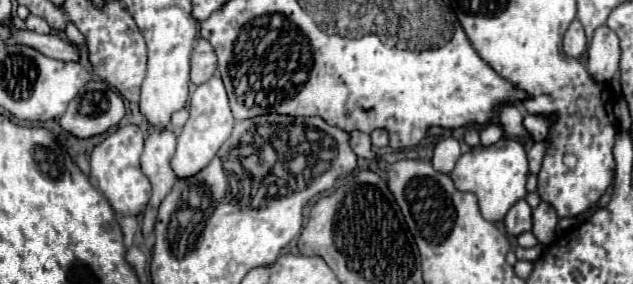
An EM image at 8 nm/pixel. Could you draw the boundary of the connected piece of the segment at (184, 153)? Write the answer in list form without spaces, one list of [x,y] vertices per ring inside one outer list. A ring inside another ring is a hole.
[[[215,73],[209,81],[199,85],[189,101],[189,119],[177,137],[177,151],[171,159],[171,167],[177,177],[191,177],[203,167],[209,165],[209,161],[215,157],[219,147],[225,143],[225,139],[231,135],[231,129],[235,125],[235,119],[229,109],[229,99],[223,87],[221,77]]]

